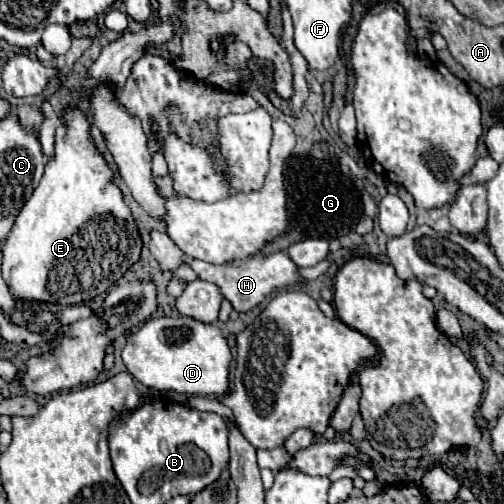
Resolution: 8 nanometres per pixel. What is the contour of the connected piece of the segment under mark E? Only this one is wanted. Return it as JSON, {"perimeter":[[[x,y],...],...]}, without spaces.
{"perimeter":[[[72,110],[66,114],[66,124],[58,126],[56,128],[56,154],[54,158],[46,164],[46,170],[44,170],[44,176],[38,184],[38,188],[34,190],[34,194],[30,196],[30,200],[22,206],[4,246],[2,246],[2,254],[4,254],[4,260],[2,260],[2,276],[10,288],[10,294],[14,296],[14,300],[20,300],[20,302],[48,302],[48,304],[82,304],[82,302],[90,302],[92,298],[96,298],[98,294],[102,294],[104,290],[108,290],[110,284],[114,284],[122,274],[124,274],[124,264],[126,264],[126,270],[140,258],[140,250],[142,250],[142,240],[136,232],[136,224],[134,224],[134,218],[130,214],[130,210],[126,208],[124,200],[122,200],[122,192],[112,184],[112,172],[110,168],[106,166],[104,158],[96,154],[96,148],[94,144],[90,142],[90,132],[88,132],[88,122],[86,118],[82,116],[80,110]]]}

